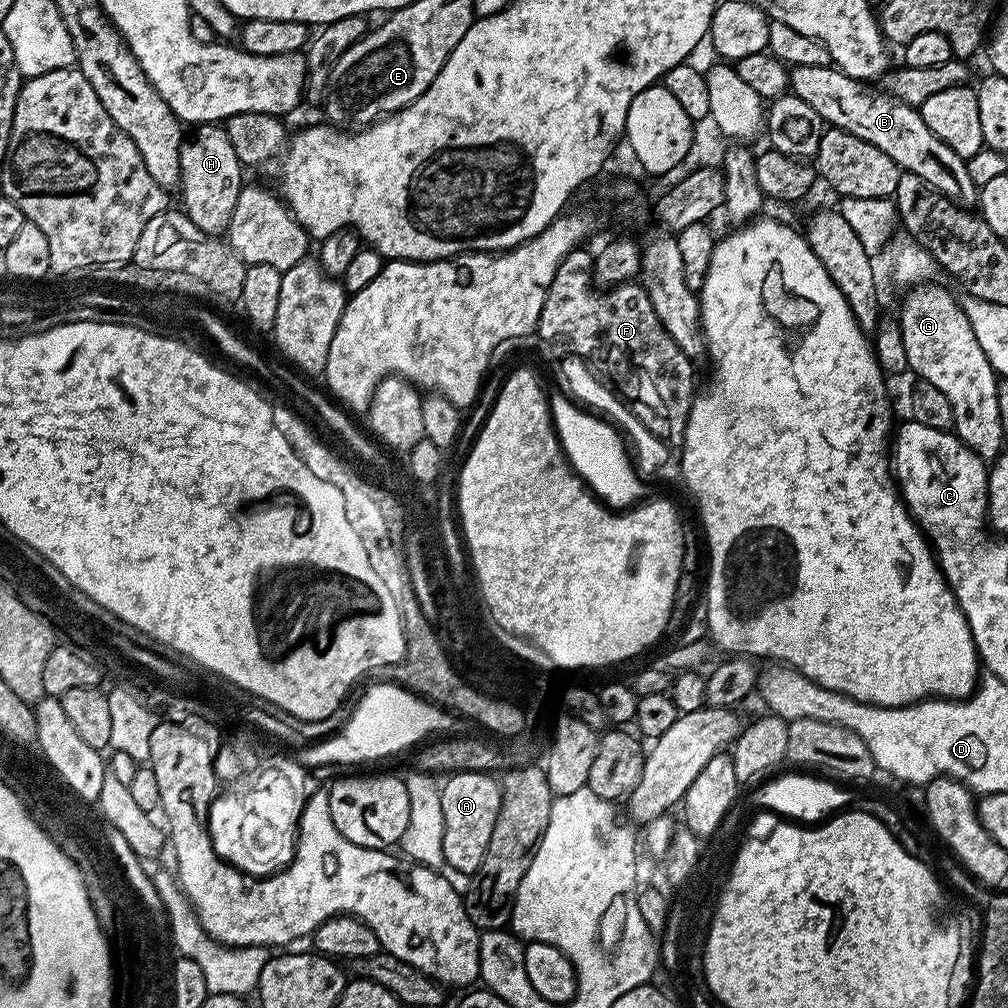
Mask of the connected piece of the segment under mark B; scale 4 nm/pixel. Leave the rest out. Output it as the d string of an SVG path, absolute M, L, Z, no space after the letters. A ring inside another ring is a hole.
M795 66L790 72L791 95L808 103L825 125L841 128L870 146L878 146L901 170L918 174L929 186L939 190L947 200L955 200L961 206L972 206L978 200L978 184L972 181L969 165L920 116L917 109L887 91L875 92L875 87L850 78L835 66Z

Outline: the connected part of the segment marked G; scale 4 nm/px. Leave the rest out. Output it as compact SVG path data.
M925 282L909 287L908 297L898 313L898 321L902 334L902 343L906 348L908 367L919 379L930 382L930 386L938 386L950 406L954 410L952 428L956 437L970 450L977 452L985 462L995 461L1006 444L1002 434L1002 418L998 418L998 377L990 366L982 346L978 346L978 338L974 334L974 326L970 326L970 318L966 318L961 301L955 300L942 285L937 282Z

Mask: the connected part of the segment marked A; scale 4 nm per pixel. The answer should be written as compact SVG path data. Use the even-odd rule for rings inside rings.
M453 772L445 780L448 781L440 784L444 863L456 872L475 874L484 861L486 846L490 846L494 822L498 822L498 810L502 806L500 781L487 772Z

